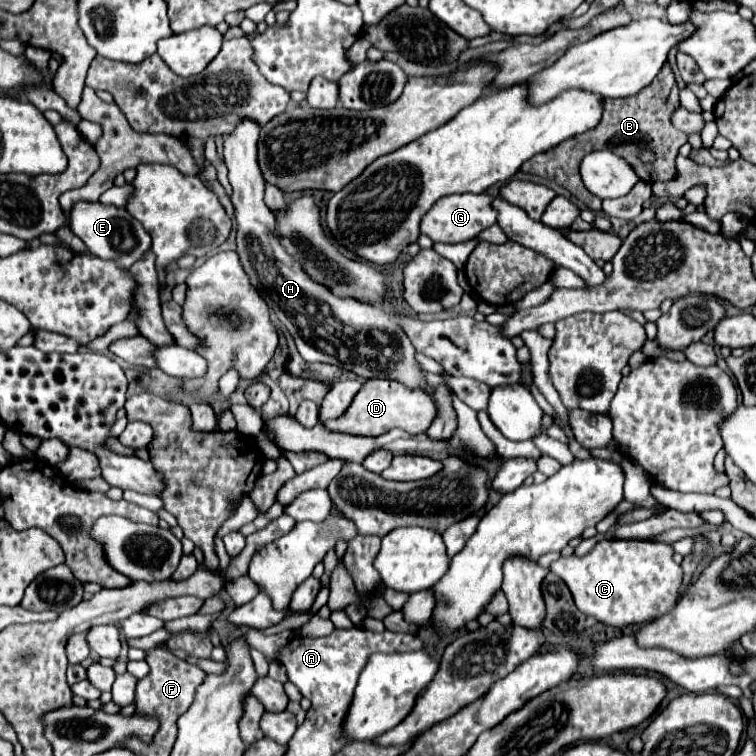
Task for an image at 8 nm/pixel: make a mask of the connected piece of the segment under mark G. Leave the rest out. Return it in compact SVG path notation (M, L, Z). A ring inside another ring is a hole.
M452 194L444 200L438 200L422 218L420 230L430 236L434 242L466 242L476 238L482 230L490 228L496 222L496 208L492 206L494 196L484 194Z

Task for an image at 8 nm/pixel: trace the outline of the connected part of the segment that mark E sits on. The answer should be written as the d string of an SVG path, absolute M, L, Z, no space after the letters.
M74 202L70 208L70 230L88 246L90 252L96 252L98 256L116 260L122 268L130 268L140 256L144 256L146 250L150 250L150 236L142 228L142 224L128 214L128 210L114 206L114 204L102 204L98 202Z

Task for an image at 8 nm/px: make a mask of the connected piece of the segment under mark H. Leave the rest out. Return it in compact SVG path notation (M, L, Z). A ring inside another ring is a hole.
M244 120L242 124L236 126L236 130L226 138L224 142L224 162L228 168L228 180L232 184L232 206L234 206L234 218L236 218L236 252L240 256L240 262L246 270L246 274L250 276L252 286L258 290L258 294L264 298L264 302L268 304L268 308L272 312L276 312L278 320L286 326L286 330L290 332L290 336L296 342L296 348L300 352L300 356L306 362L326 362L326 364L336 364L340 368L346 368L358 376L366 376L366 378L374 378L376 372L372 370L360 370L354 368L350 364L342 364L338 358L322 352L320 348L312 346L310 342L306 342L306 334L304 330L310 330L310 306L314 308L324 308L328 306L332 316L336 320L340 320L342 324L348 324L352 328L378 328L378 330L386 330L392 336L396 336L396 340L400 342L398 352L402 356L400 364L396 366L394 374L392 370L384 372L384 378L396 380L408 388L422 388L426 392L426 388L430 386L426 380L426 372L420 368L418 360L416 360L416 348L412 346L410 338L406 336L406 332L400 328L400 324L396 322L396 318L392 314L388 314L384 308L376 308L374 304L356 300L356 298L340 298L336 296L328 286L318 284L316 280L312 280L306 270L302 268L300 262L296 262L280 244L280 236L274 234L276 232L276 216L270 212L270 208L264 202L264 178L260 174L258 168L258 160L256 160L256 142L258 142L258 132L260 126L252 124L250 120Z

